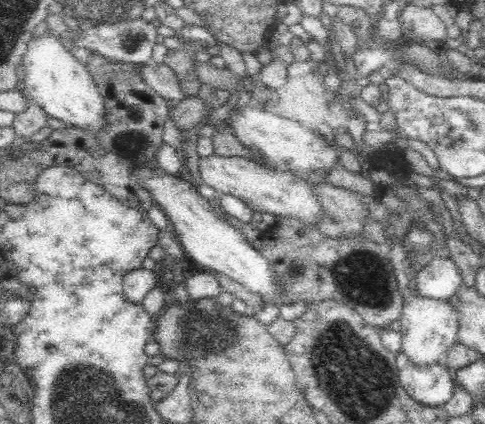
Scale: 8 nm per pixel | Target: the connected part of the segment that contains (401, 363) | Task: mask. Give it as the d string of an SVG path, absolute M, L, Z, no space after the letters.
M402 351L395 356L402 388L415 402L429 408L444 407L455 391L449 367L444 362L420 367L412 364Z

